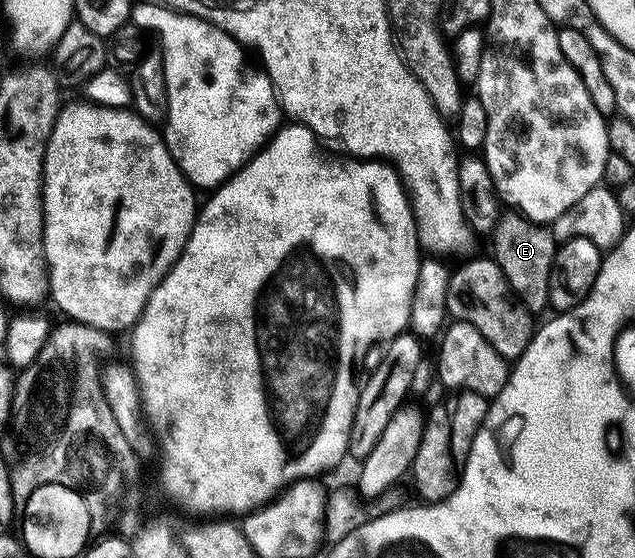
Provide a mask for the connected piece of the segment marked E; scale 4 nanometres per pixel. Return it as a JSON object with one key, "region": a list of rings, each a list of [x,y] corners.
{"region":[[[503,211],[491,228],[489,240],[493,260],[501,267],[511,292],[522,301],[526,309],[531,310],[532,314],[539,315],[542,309],[546,310],[549,299],[549,275],[557,248],[555,236],[550,228],[546,224],[530,221],[518,211]]]}

